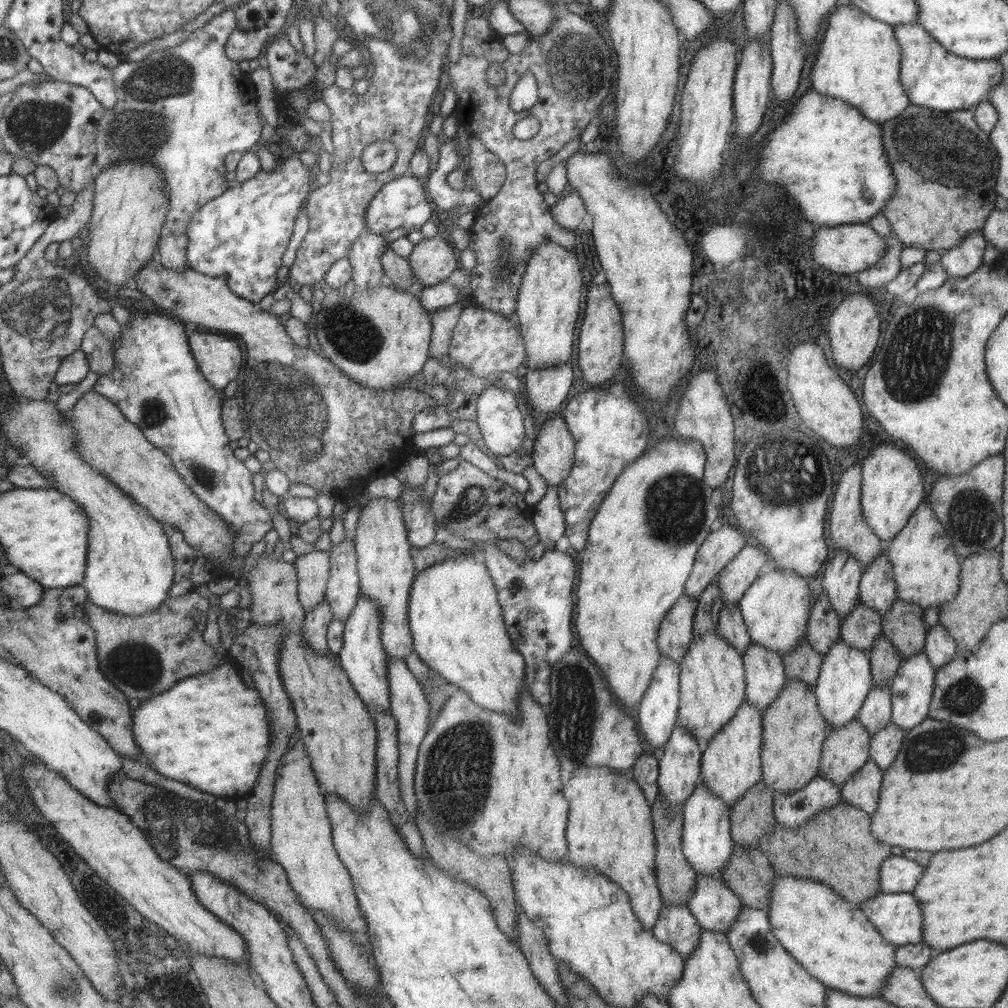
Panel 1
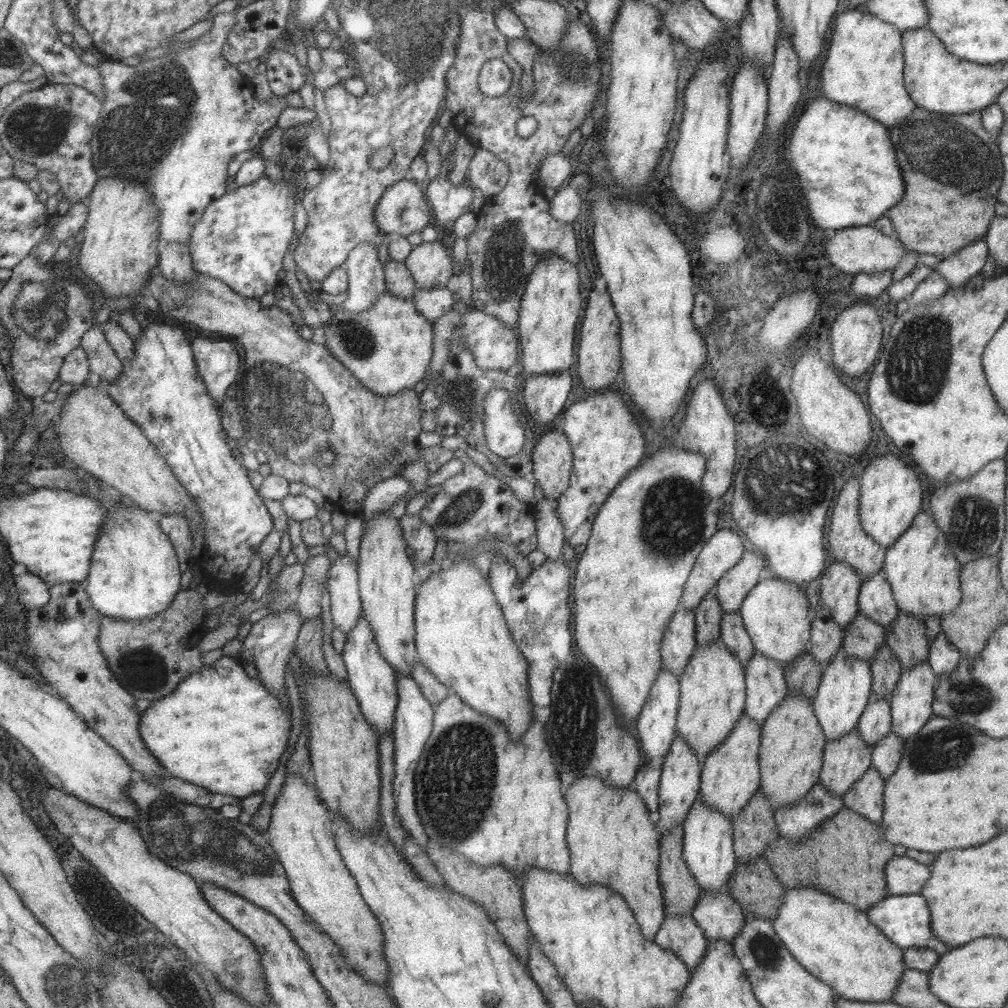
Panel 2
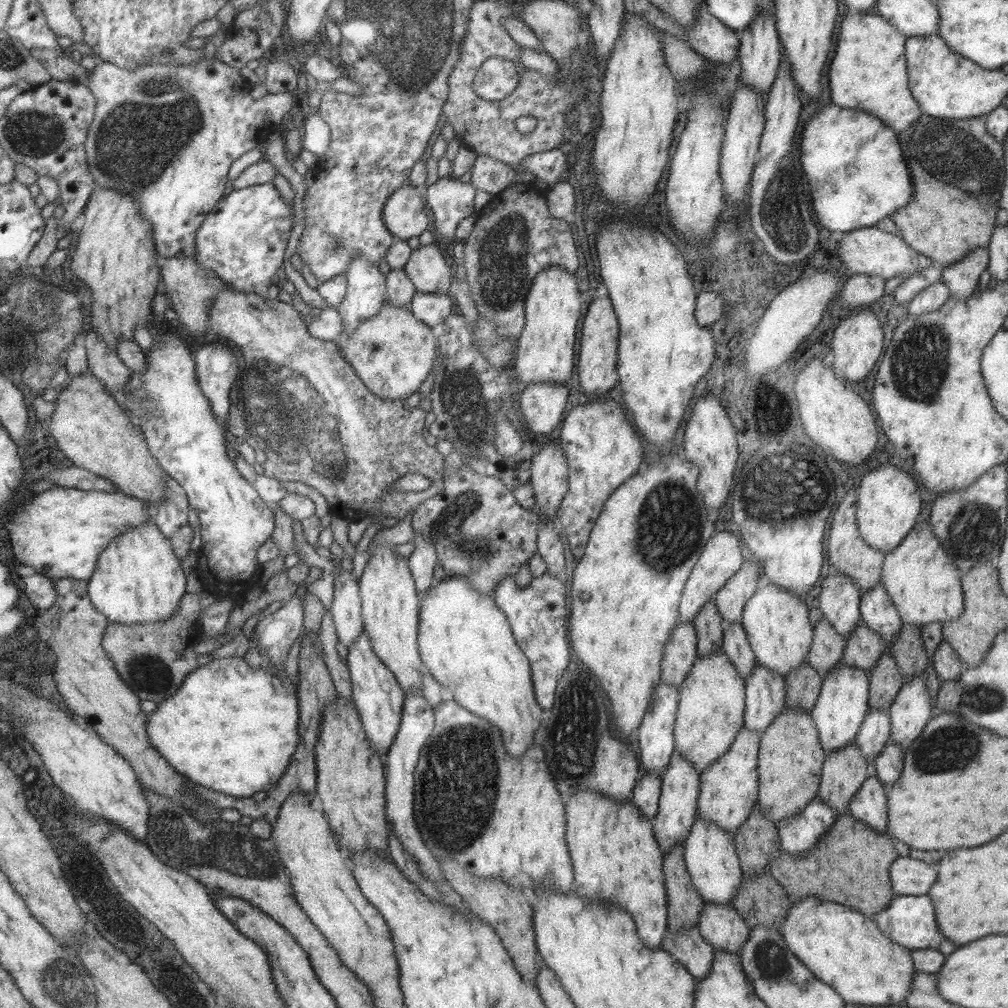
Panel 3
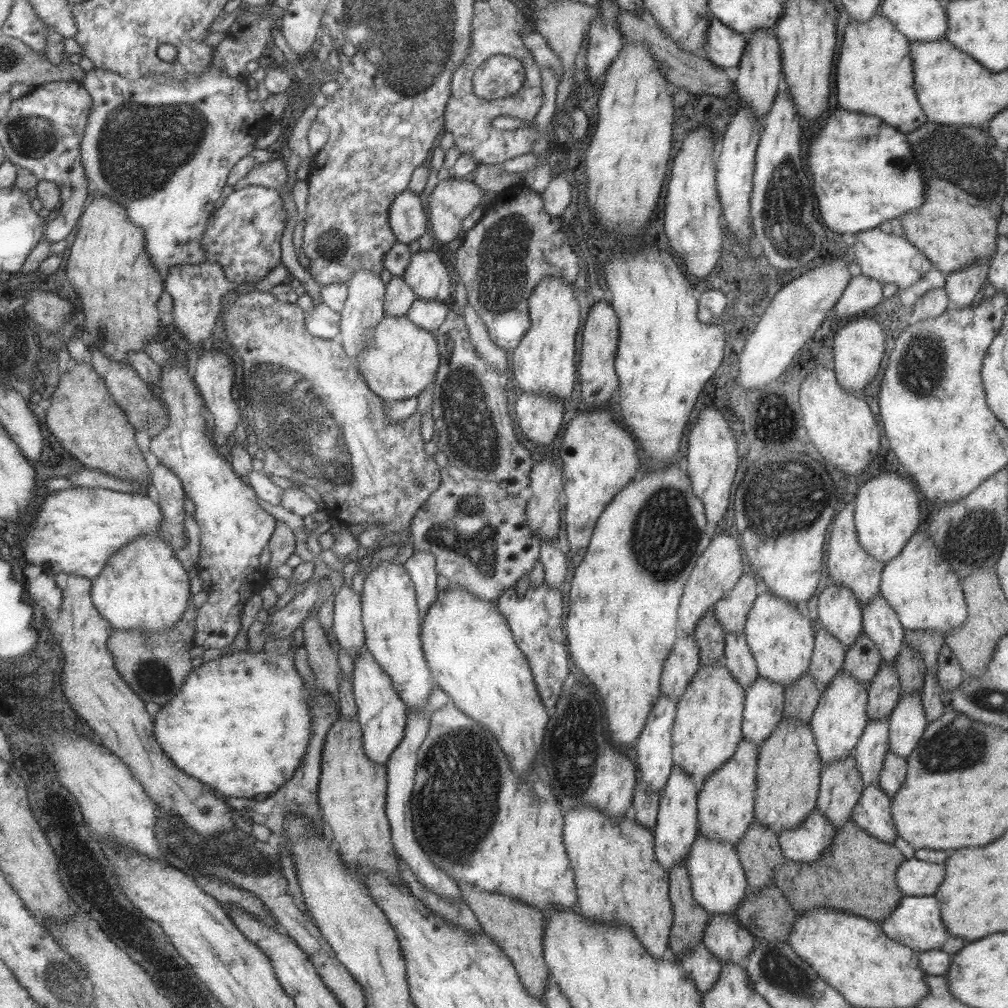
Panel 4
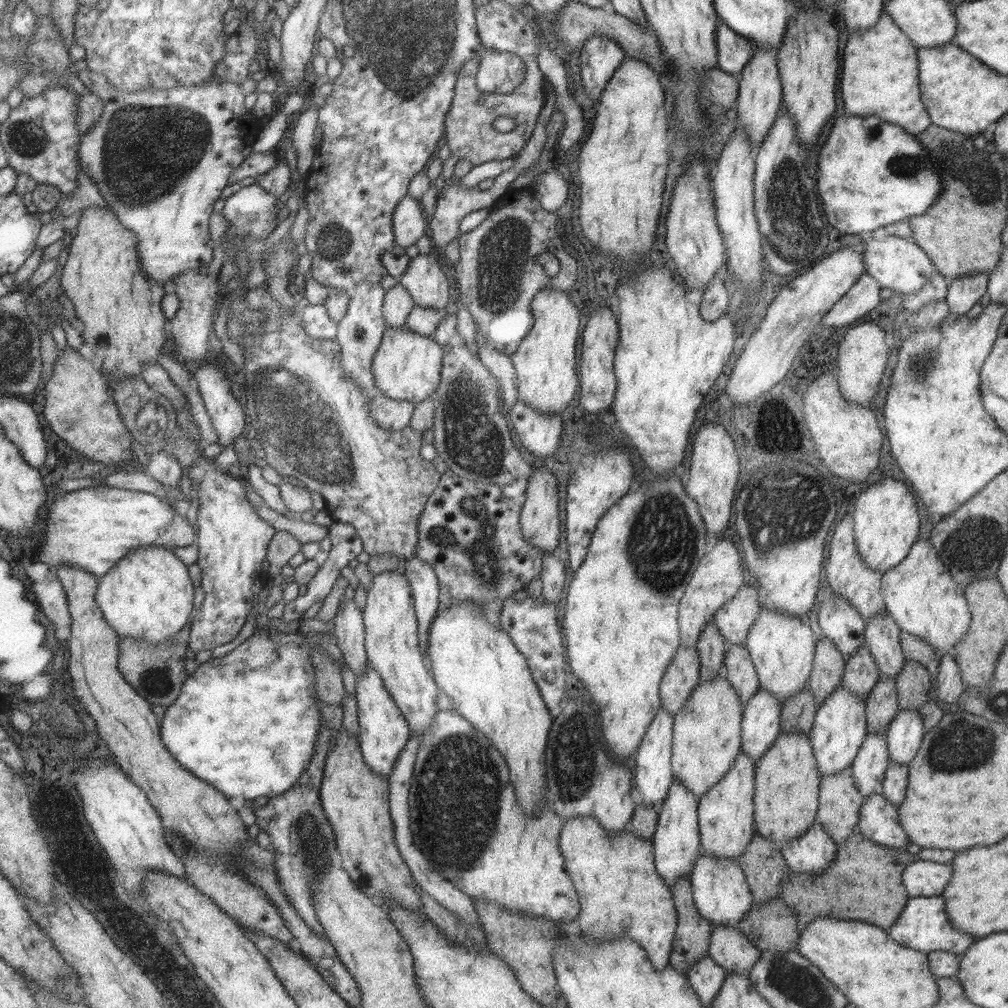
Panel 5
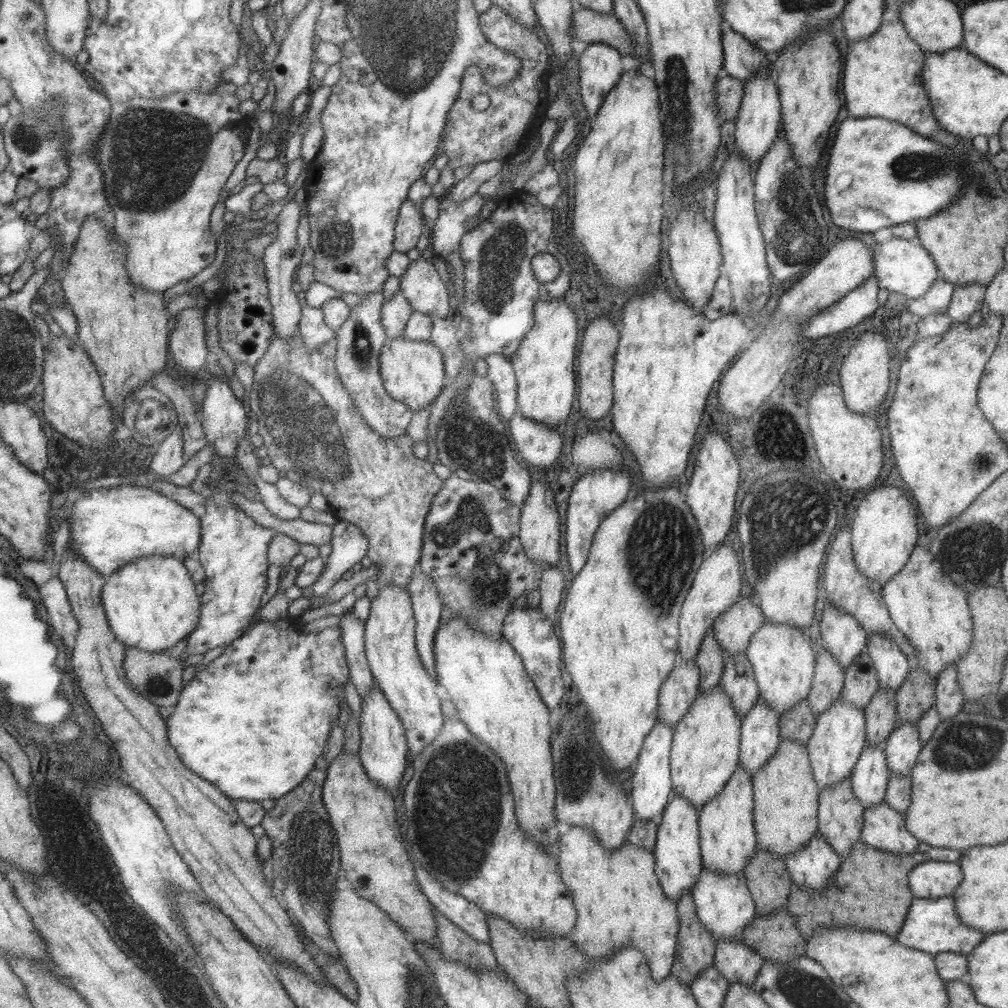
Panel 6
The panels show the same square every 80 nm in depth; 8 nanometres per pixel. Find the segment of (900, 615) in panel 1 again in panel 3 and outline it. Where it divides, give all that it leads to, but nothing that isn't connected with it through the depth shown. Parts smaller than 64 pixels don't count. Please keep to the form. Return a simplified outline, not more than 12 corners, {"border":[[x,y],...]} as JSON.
{"border":[[903,623],[887,650],[903,681],[928,665],[919,625]]}

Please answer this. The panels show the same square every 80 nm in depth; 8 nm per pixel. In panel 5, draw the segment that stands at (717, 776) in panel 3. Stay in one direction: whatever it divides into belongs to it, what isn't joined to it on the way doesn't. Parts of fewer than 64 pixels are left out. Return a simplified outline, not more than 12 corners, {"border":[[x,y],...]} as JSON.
{"border":[[740,750],[697,801],[701,850],[736,860],[754,830],[754,763]]}

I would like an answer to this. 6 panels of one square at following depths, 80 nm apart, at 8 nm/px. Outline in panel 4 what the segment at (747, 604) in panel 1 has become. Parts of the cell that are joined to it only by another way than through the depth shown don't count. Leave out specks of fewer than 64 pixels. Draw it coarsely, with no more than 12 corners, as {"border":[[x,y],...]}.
{"border":[[769,590],[742,633],[758,674],[785,688],[807,672],[815,627]]}

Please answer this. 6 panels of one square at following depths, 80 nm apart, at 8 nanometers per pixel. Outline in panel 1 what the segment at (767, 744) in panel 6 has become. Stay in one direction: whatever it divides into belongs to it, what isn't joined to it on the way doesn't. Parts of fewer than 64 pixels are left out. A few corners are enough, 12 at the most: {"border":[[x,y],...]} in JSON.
{"border":[[741,654],[745,700],[762,713],[786,683],[782,658]]}

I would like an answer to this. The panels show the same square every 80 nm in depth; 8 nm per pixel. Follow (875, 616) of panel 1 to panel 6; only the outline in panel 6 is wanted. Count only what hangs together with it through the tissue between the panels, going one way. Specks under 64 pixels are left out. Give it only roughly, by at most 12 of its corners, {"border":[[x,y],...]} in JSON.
{"border":[[863,650],[844,668],[840,697],[862,709],[879,688]]}

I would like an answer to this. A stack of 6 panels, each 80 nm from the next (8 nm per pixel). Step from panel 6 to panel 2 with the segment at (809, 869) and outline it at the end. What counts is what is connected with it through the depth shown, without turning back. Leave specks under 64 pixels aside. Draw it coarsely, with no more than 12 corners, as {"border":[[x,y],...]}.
{"border":[[817,782],[773,810],[778,834],[798,841],[842,806]]}

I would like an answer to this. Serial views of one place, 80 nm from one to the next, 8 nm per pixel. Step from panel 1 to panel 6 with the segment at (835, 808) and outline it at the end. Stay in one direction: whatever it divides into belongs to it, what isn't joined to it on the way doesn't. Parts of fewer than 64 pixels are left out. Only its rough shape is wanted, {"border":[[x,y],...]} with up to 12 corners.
{"border":[[859,840],[821,890],[792,882],[785,909],[815,930],[894,937],[924,852]]}

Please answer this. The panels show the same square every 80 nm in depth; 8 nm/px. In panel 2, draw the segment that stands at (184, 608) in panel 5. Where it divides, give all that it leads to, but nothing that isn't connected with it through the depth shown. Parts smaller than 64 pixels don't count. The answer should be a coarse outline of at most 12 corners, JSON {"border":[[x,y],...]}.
{"border":[[103,488],[82,581],[93,608],[152,617],[179,591],[157,517]]}

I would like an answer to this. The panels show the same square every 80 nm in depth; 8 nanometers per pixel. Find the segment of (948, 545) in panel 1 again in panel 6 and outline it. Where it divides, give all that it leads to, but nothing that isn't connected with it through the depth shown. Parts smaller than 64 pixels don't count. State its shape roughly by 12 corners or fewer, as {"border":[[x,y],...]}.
{"border":[[926,547],[882,584],[915,667],[936,678],[972,639],[967,593]]}

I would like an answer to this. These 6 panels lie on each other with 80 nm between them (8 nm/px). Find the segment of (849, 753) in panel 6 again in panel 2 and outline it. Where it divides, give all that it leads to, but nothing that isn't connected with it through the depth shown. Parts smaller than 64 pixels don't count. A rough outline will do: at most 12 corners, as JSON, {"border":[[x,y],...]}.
{"border":[[841,648],[822,667],[813,713],[826,742],[872,698],[870,663]]}

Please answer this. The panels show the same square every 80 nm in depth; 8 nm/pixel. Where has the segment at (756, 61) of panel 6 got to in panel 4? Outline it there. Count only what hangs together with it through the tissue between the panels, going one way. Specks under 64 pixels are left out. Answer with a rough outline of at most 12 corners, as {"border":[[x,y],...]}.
{"border":[[709,18],[702,51],[738,66],[745,35]]}

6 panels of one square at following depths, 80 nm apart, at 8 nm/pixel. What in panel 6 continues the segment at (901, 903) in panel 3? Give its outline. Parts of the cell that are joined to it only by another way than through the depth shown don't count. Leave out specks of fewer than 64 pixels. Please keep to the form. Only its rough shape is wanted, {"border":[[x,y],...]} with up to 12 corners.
{"border":[[951,895],[914,898],[894,940],[967,956],[986,934],[961,924]]}

